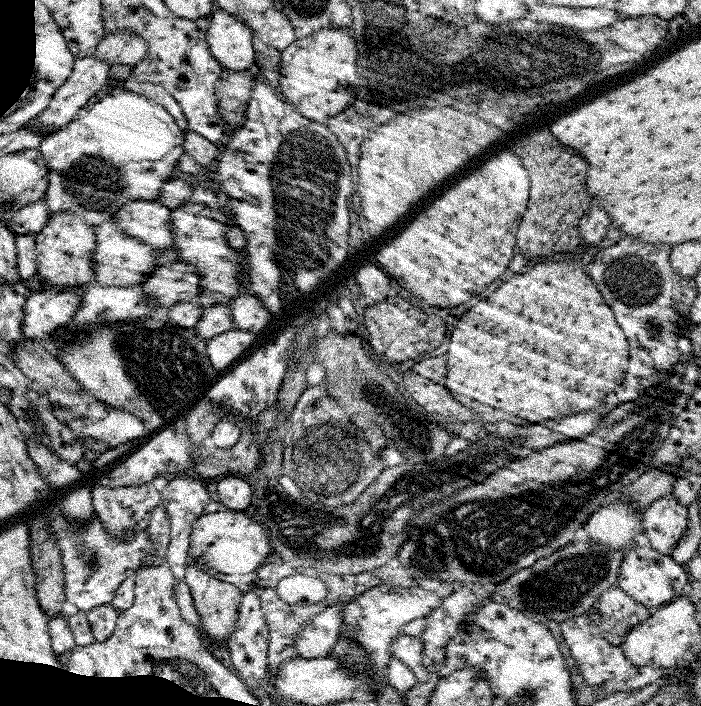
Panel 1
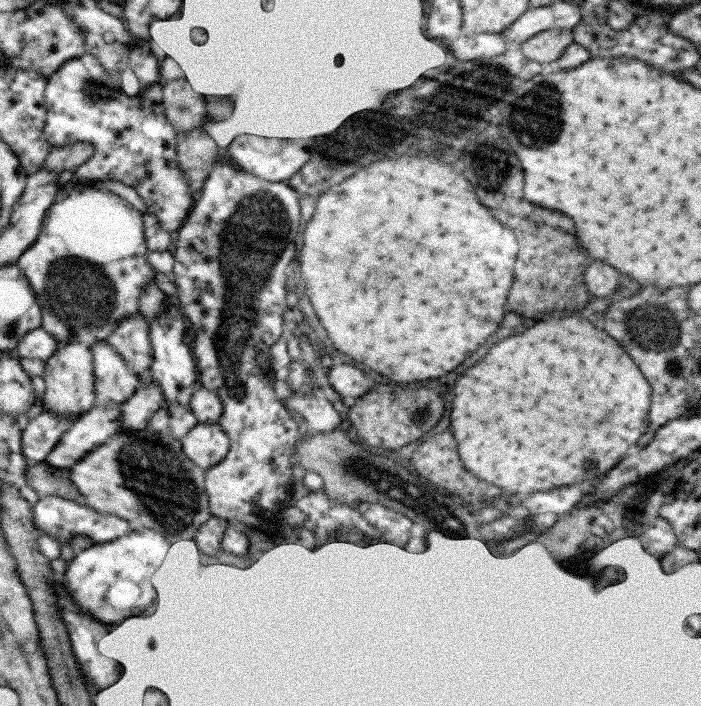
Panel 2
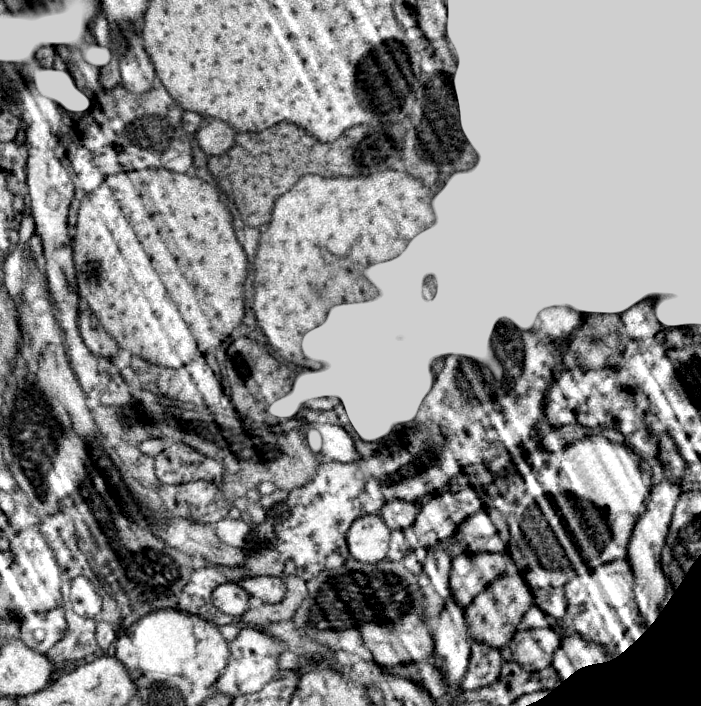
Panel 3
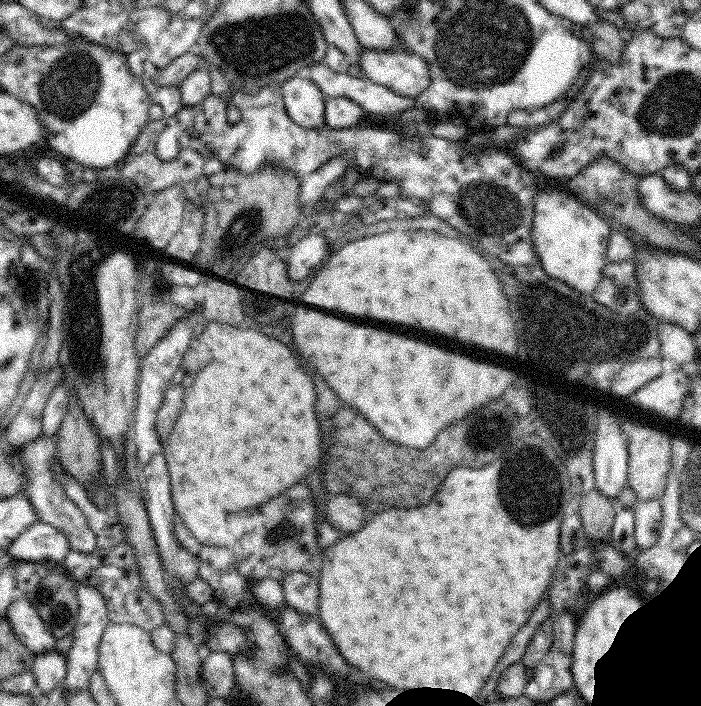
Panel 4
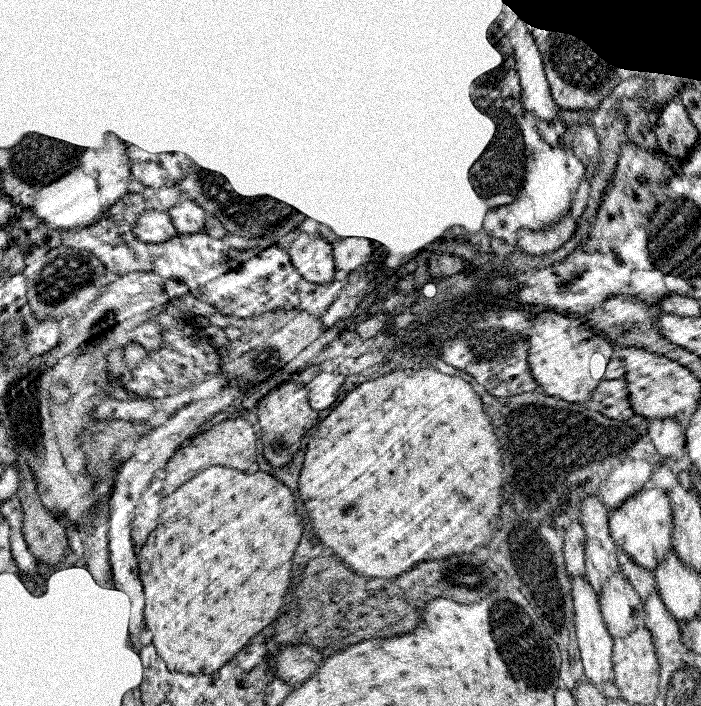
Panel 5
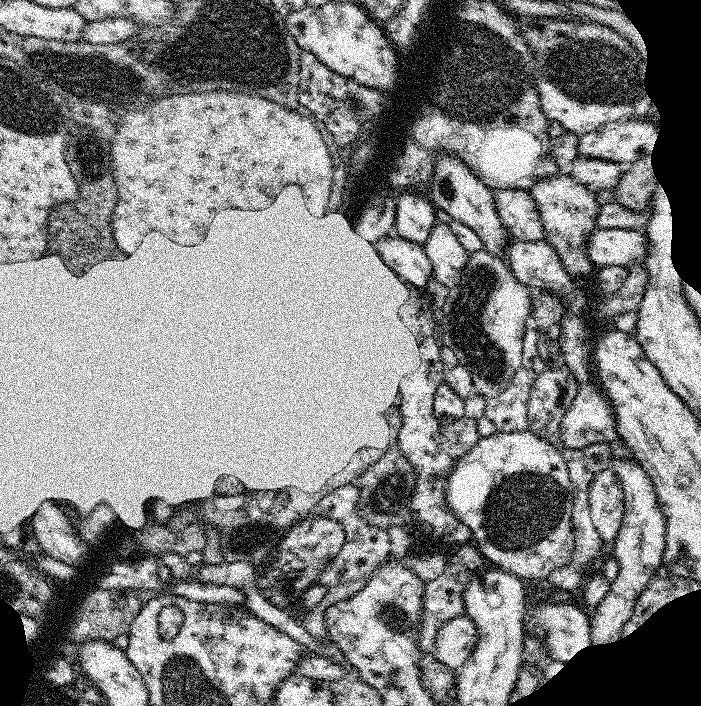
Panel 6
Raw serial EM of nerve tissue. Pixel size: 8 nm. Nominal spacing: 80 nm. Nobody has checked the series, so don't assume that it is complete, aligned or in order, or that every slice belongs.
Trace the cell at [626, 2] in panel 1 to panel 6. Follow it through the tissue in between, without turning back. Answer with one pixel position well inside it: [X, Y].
[16, 16]

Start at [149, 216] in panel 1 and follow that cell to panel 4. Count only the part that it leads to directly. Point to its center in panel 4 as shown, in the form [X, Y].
[402, 74]

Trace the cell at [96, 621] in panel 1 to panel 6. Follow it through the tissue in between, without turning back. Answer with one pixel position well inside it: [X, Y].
[605, 506]

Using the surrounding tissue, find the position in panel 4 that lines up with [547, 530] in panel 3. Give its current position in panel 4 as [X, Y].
[470, 55]

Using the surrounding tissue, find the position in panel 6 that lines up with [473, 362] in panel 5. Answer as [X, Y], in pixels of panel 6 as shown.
[339, 122]

